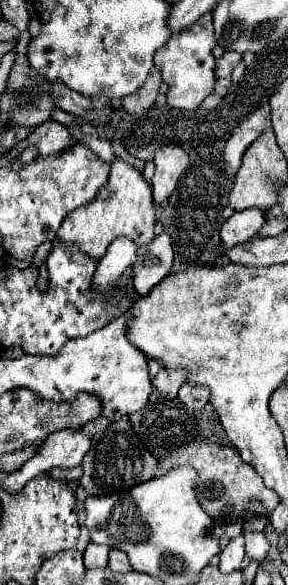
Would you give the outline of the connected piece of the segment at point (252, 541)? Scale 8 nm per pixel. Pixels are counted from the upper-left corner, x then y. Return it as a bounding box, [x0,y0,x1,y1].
[243,531,269,561]

